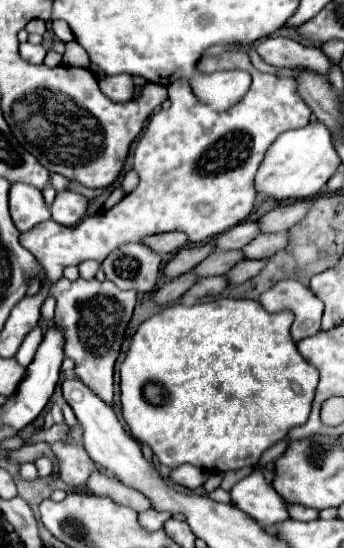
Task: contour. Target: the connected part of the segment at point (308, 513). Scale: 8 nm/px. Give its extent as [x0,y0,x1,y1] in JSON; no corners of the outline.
[288,503,320,521]

